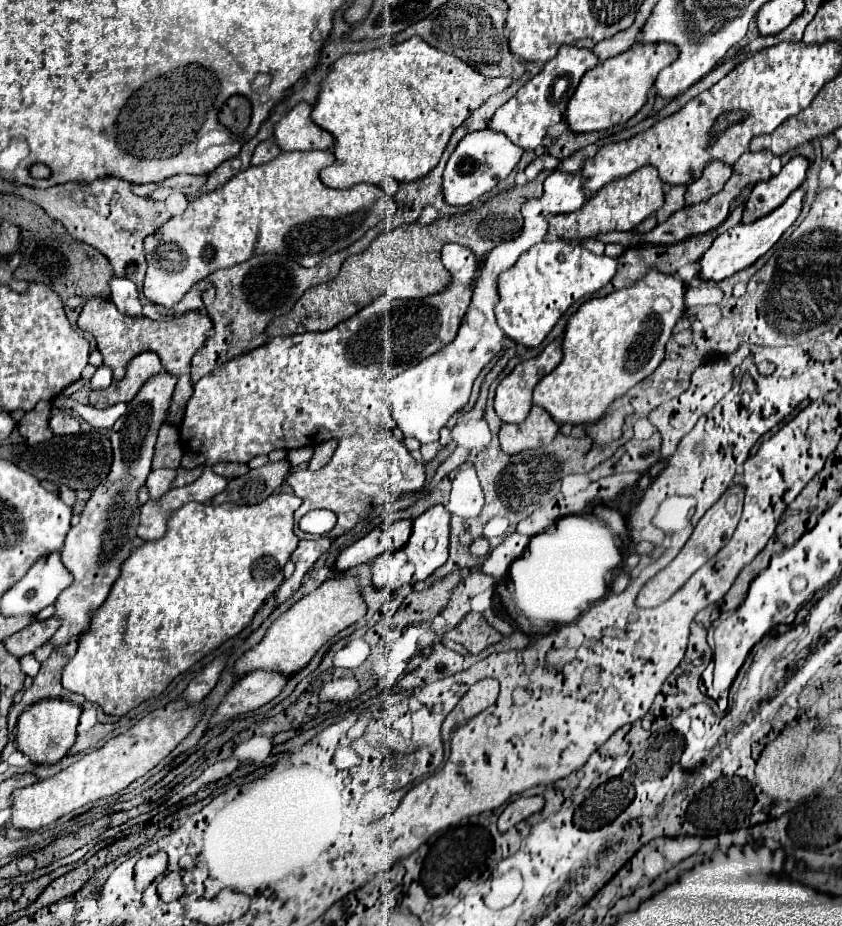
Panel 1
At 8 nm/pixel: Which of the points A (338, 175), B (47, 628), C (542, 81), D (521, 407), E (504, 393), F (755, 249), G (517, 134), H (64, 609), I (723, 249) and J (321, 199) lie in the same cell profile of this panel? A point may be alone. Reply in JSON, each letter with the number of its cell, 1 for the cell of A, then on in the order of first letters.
{"A":1,"B":2,"C":3,"D":4,"E":4,"F":5,"G":3,"H":6,"I":5,"J":7}

